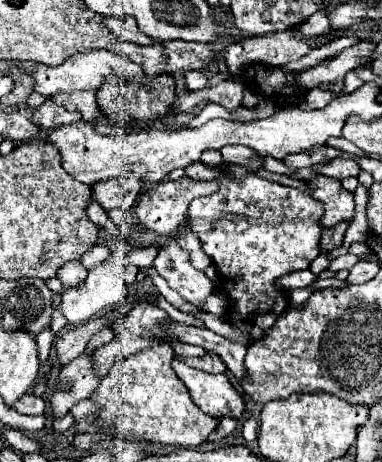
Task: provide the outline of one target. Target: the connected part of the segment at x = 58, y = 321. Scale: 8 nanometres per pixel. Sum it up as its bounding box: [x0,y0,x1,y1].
[51,294,67,334]

